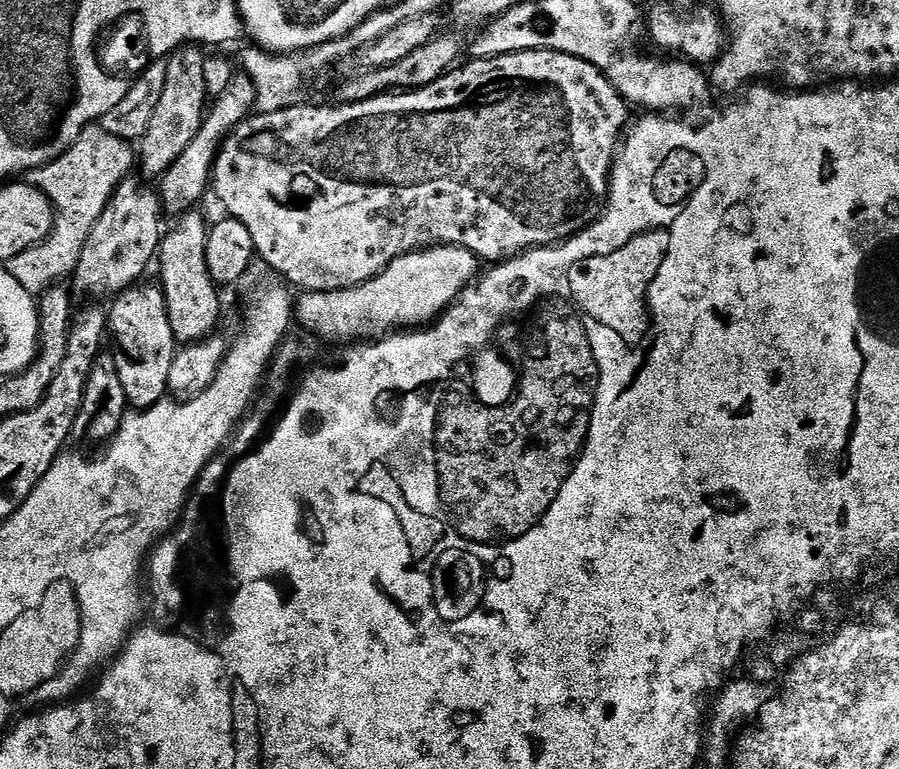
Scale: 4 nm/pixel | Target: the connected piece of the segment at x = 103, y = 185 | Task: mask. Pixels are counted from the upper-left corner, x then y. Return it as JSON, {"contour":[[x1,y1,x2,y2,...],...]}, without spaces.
{"contour":[[103,123,88,124,82,134,78,134,78,142,66,150,54,162,34,168,30,173,30,182,52,203,56,209,56,221,52,223,52,233,40,244,30,250,10,258,6,262,7,270,14,274,31,296,39,297,47,288,55,288,67,281,78,266,78,258,82,258,82,246,86,246,86,238,90,238,90,230,94,230,94,222,106,210,112,197,112,191,137,163,138,156,133,145,122,138,114,138]]}

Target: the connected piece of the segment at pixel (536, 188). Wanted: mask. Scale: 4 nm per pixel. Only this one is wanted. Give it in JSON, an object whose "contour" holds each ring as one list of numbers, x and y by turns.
{"contour":[[554,50,511,52,510,54,502,54,501,56,488,56,485,60,469,59,467,63,468,65,465,68,460,68,461,66,453,67,442,78,434,81,433,84,428,84,424,88,415,90,404,90,399,94,371,96,369,100,359,100,353,104,340,102,337,103,337,108,315,108,312,102,305,102,295,104,292,108,283,108,277,112,253,114,247,120,243,120,243,122,236,125,235,130,224,141,224,147,220,149,219,154,216,156,216,164,212,167,211,191,214,193,214,196,216,192,221,206,228,211,225,213,231,219,242,222,242,226,246,226,246,230,250,230,250,238,254,238,256,256,259,259,264,259,276,271,275,275,277,277,283,278,293,289,299,290,301,293,337,292,343,288,353,288,359,284,365,284,366,281,374,279,377,274,384,271,384,267,394,258,405,256,407,252,417,252,419,248,430,248,437,244,457,244,458,247,473,252,481,261,487,262,487,260,492,260,488,262,503,262,512,259,513,256,519,256,521,252,526,252,530,248,551,248,553,244,563,244,571,236,577,236,598,215,598,207,596,208,596,204,592,200,603,201,607,197,608,178,612,170,612,162,618,151,618,145,621,143,622,137,625,135,626,129,630,124,630,119,628,120,628,111,630,111,628,101,620,97,618,90,614,90,614,86,606,79,603,72,590,62,586,62,582,58,574,58,570,54,555,52]]}

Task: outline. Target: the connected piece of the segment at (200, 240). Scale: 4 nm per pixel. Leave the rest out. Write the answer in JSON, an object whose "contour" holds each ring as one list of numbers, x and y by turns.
{"contour":[[200,210,183,212,175,221,172,229,163,233,158,253,158,268,160,264,159,287,164,293,166,310,170,318,170,330,174,330,177,345,197,344,200,340,207,340,217,331,216,323,220,320,220,292,221,289,210,278,210,270,206,266,206,238,208,237,209,221,204,221]]}

